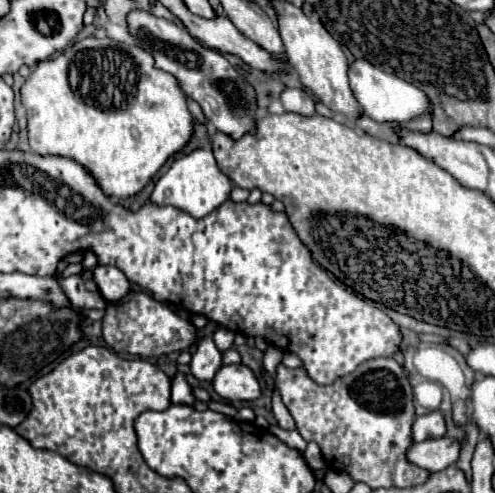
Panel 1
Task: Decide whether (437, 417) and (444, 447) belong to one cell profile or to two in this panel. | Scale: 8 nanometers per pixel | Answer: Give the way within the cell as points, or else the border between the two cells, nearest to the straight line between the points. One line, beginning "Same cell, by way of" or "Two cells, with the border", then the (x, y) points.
Two cells, with the border (414, 443), (424, 442), (429, 438), (442, 438), (446, 435)

